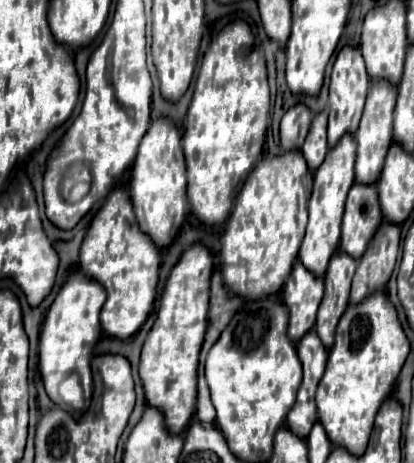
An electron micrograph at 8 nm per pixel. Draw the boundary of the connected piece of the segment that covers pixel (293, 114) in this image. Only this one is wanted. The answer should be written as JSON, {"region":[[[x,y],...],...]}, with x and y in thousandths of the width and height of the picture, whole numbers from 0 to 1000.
{"region":[[[734,225],[705,229],[676,263],[676,311],[686,328],[725,324],[749,276],[749,238]]]}

